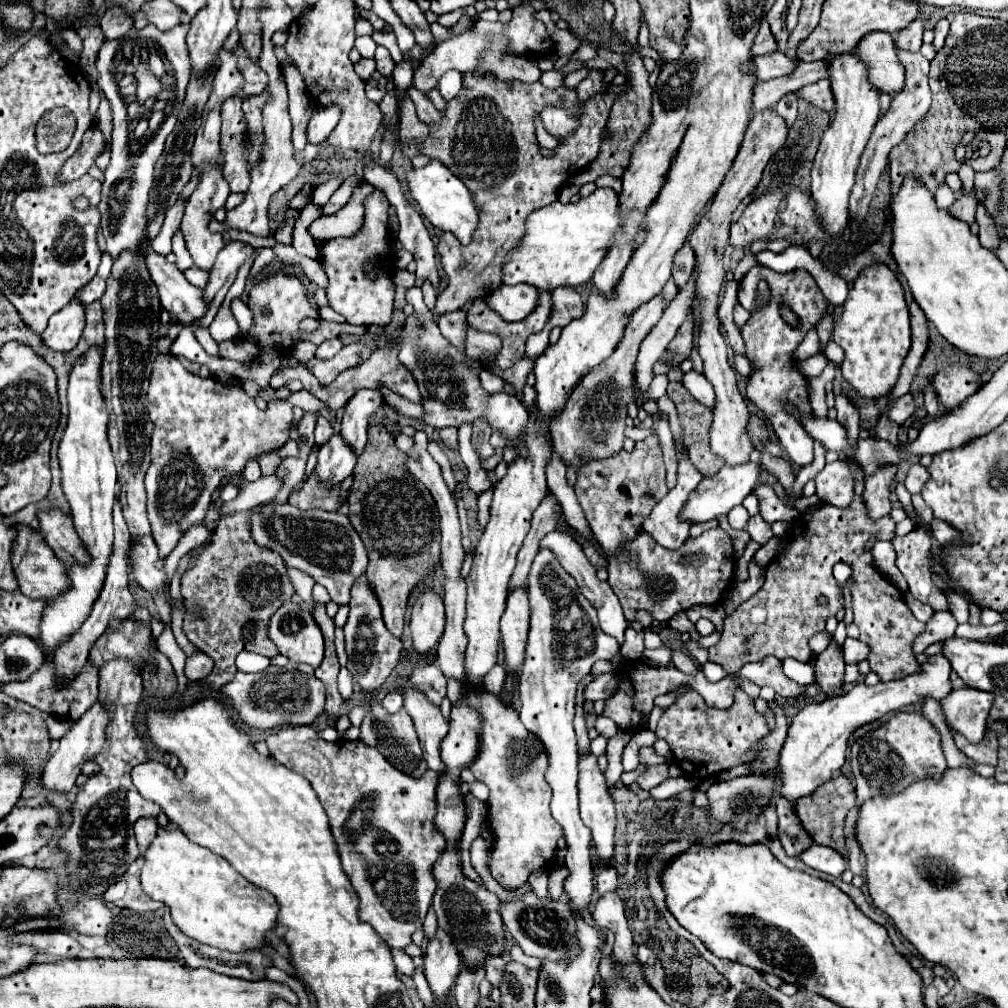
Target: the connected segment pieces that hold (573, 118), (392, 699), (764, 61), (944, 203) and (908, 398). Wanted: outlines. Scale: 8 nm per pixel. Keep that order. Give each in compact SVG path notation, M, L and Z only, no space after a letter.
M543 108L541 114L543 126L549 134L553 136L567 136L573 128L577 128L577 120L579 120L579 110L559 110L559 108Z
M389 692L387 696L383 696L381 698L381 706L387 710L387 712L397 712L401 706L403 706L403 700L401 700L403 696L399 694L399 692Z
M773 52L767 56L755 56L755 76L759 80L789 76L797 66L799 66L799 60L791 60L783 52Z
M943 182L943 184L939 184L939 188L937 188L937 192L935 192L935 200L937 200L939 208L947 208L947 206L955 200L955 192L951 192L951 190L947 188L947 184Z
M905 394L901 398L895 398L889 408L887 408L887 416L891 420L895 420L897 424L903 424L915 410L915 402L913 402L913 396L911 394Z

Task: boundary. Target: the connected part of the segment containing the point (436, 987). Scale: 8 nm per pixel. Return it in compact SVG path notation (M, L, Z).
M437 930L435 938L429 942L425 952L423 974L439 1002L445 1002L451 988L455 986L459 972L461 958L457 954L457 948L451 944L451 938L443 930Z

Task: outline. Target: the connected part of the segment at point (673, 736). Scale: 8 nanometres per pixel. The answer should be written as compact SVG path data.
M691 686L685 688L683 692L677 688L675 694L677 694L675 704L671 704L663 712L655 732L657 738L663 738L671 744L675 762L689 778L701 780L751 760L753 758L751 750L755 750L757 742L765 734L769 734L769 726L759 716L753 700L743 690L735 692L735 702L727 710L717 710L707 706L705 700Z

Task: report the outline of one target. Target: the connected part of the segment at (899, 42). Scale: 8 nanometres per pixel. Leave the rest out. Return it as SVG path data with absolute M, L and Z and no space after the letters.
M917 18L897 34L895 48L897 50L907 50L907 52L919 52L921 44L923 44L921 34L923 34L923 20Z

